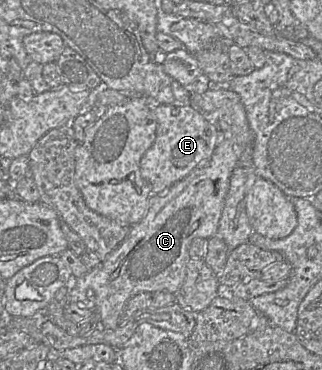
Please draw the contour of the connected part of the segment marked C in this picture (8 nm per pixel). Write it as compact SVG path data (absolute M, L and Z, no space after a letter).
M216 83L204 93L191 93L190 105L213 124L218 131L219 142L212 156L200 163L186 178L175 183L161 194L152 194L145 216L131 227L123 242L104 259L101 264L77 279L75 287L68 293L68 302L97 311L101 316L104 330L115 330L120 325L120 317L128 300L140 292L167 291L176 294L185 279L189 247L193 239L209 239L217 234L223 205L229 189L230 177L238 166L239 158L247 147L254 144L245 107L240 96L230 89L222 88L228 83Z

